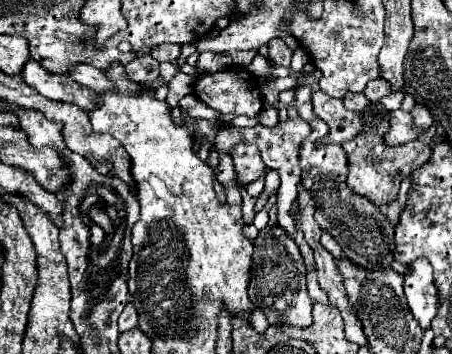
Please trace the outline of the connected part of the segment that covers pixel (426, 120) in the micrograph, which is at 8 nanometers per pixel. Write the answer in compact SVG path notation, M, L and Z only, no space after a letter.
M419 104L413 108L411 114L413 114L413 124L415 124L415 128L421 130L421 132L425 132L425 130L433 124L431 114L427 112L427 108L423 108L423 106L419 106Z

